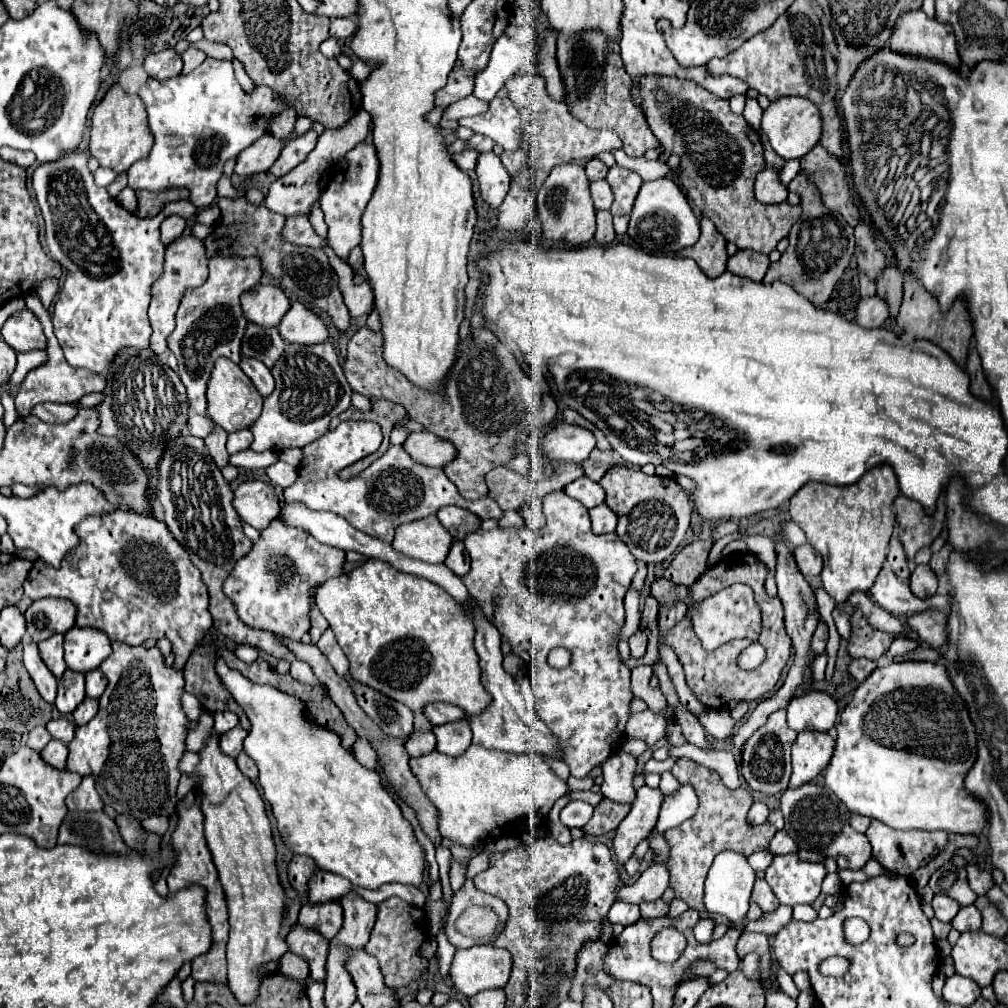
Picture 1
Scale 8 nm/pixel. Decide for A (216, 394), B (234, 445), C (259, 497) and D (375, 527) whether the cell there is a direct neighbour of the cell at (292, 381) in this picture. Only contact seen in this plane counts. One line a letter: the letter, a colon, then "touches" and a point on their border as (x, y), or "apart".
A: touches (260, 413)
B: touches (252, 436)
C: apart
D: touches (315, 440)

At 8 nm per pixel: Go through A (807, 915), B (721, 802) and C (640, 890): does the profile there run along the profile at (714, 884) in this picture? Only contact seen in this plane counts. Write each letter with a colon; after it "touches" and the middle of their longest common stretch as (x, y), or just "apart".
A: apart
B: touches (708, 871)
C: apart

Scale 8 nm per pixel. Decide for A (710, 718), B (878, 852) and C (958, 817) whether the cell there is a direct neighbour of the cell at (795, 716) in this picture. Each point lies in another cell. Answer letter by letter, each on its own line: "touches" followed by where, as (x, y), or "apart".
A: apart
B: apart
C: touches (837, 717)

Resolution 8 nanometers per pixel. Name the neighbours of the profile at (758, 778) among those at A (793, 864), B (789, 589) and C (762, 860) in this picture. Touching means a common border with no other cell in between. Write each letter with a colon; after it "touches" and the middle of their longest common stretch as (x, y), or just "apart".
A: apart
B: touches (762, 725)
C: apart

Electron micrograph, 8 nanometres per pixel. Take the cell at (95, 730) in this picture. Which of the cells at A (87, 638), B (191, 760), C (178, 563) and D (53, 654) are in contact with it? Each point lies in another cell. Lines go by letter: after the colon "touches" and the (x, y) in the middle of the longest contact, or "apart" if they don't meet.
A: touches (108, 655)
B: touches (179, 762)
C: touches (126, 643)
D: apart

